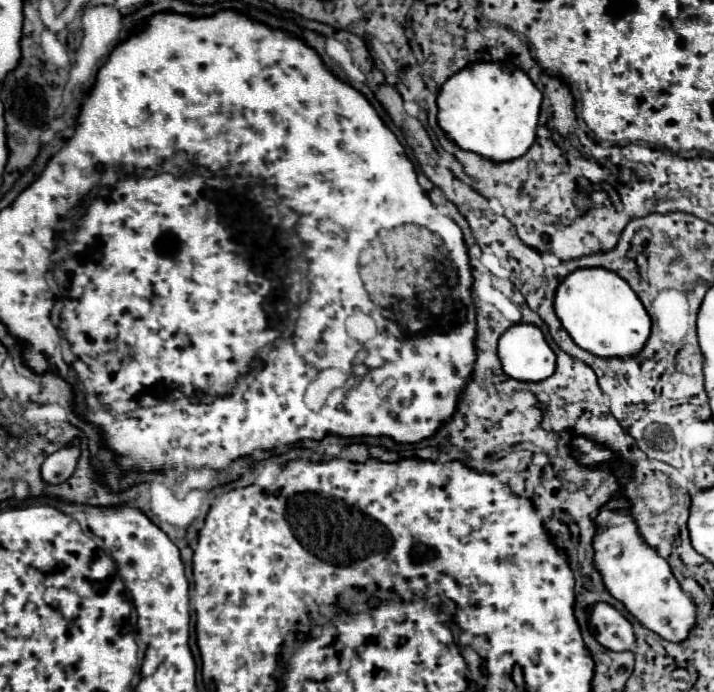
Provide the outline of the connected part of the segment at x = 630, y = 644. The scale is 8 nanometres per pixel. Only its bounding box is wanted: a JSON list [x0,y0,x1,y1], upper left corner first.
[589,603,635,651]

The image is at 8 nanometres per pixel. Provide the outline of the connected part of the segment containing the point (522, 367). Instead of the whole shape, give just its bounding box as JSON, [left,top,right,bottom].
[499,323,555,383]

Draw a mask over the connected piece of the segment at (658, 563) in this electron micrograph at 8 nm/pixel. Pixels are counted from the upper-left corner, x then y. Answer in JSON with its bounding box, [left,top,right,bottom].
[593,499,697,643]

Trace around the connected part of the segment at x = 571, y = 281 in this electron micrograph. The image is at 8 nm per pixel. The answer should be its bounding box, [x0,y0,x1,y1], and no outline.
[555,269,651,357]

